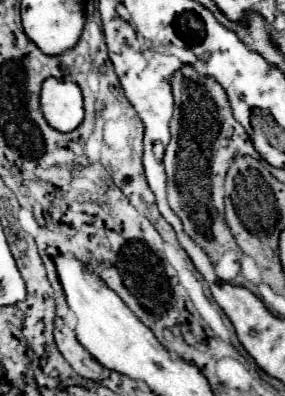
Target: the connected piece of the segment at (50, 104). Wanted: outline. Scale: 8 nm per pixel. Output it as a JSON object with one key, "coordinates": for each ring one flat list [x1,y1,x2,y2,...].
{"coordinates":[[46,79,40,93,42,113,50,127,60,133,74,131,84,119,82,91,68,79]]}

